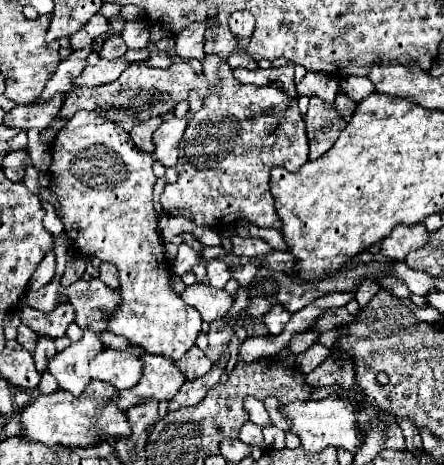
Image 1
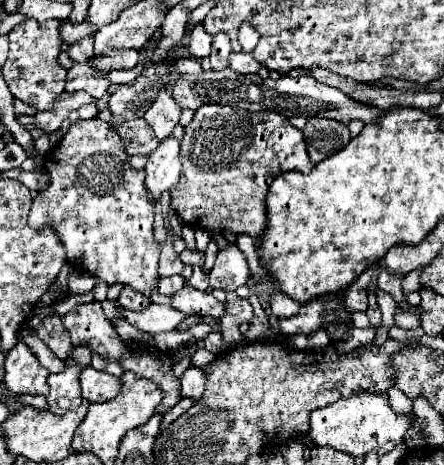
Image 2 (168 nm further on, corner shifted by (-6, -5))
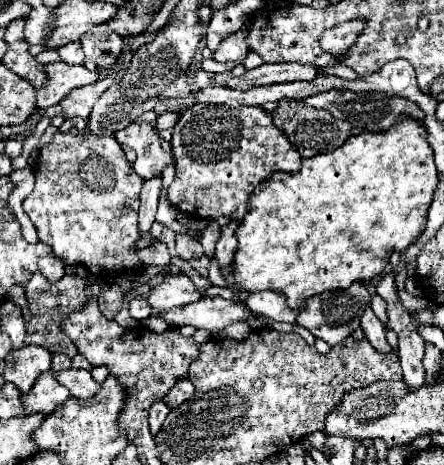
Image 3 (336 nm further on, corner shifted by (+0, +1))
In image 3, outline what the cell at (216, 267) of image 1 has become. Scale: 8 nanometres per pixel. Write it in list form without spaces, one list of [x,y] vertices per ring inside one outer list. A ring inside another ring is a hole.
[[[231,221],[229,225],[225,225],[221,229],[221,237],[217,241],[217,251],[215,251],[215,259],[219,261],[221,267],[229,267],[233,263],[233,253],[237,249],[237,239],[235,239],[235,231],[237,231],[239,223]]]

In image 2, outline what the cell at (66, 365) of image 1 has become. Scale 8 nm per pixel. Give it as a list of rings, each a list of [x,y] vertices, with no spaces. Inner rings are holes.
[[[65,365],[63,371],[51,373],[47,383],[49,383],[49,411],[63,415],[67,411],[75,411],[81,405],[81,391],[79,391],[79,375],[83,367],[81,365]]]

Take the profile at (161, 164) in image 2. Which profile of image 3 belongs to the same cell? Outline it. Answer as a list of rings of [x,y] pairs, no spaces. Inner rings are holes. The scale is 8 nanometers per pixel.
[[[149,179],[145,181],[141,189],[141,207],[139,207],[139,235],[145,235],[151,231],[151,225],[155,221],[157,203],[159,203],[159,191],[161,191],[161,179]]]

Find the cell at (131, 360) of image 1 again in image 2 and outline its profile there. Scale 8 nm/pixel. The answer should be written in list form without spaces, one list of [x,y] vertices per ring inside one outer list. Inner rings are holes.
[[[87,367],[81,373],[81,389],[83,389],[83,397],[87,401],[103,403],[103,401],[109,401],[115,395],[119,395],[119,391],[123,389],[123,381],[121,381],[121,377],[115,377],[111,373]]]

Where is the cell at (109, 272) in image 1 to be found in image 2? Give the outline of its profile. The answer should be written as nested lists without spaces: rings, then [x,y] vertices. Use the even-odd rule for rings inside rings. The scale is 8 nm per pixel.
[[[123,285],[123,289],[121,289],[121,295],[119,295],[117,303],[119,303],[119,305],[123,305],[123,307],[127,307],[127,309],[141,311],[141,309],[145,309],[145,307],[149,305],[149,299],[147,299],[147,297],[143,297],[141,293],[133,291],[131,287]]]

